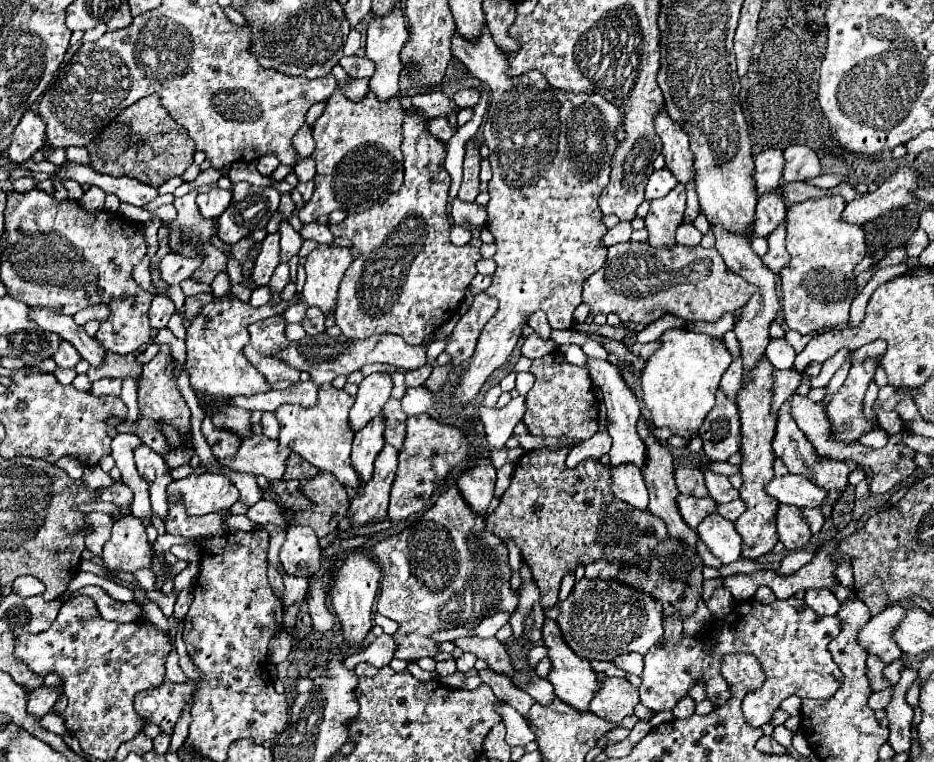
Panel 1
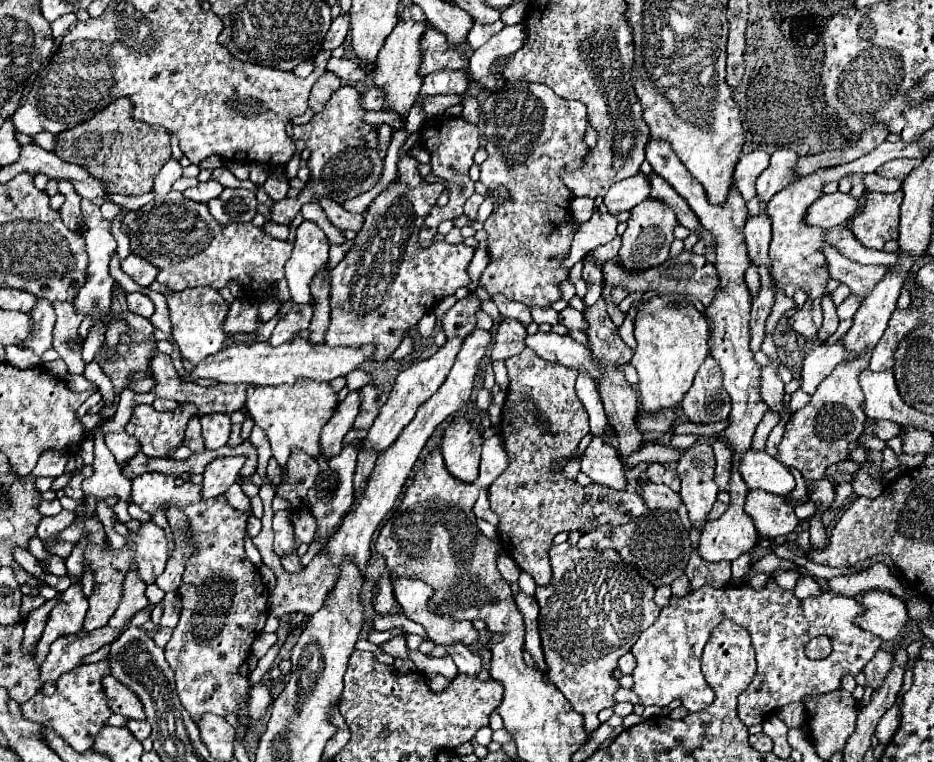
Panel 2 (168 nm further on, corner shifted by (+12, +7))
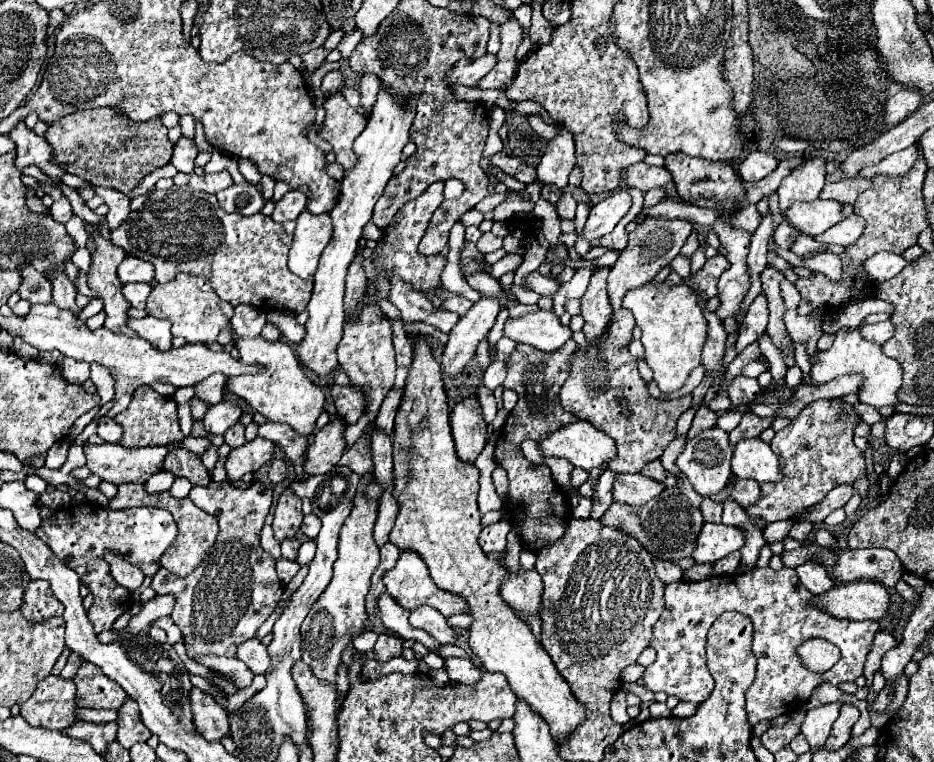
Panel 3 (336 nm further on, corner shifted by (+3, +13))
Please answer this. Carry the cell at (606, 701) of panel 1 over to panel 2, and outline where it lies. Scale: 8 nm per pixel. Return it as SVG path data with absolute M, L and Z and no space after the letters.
M568 542L550 548L552 562L552 580L548 586L536 588L536 600L540 604L540 636L542 648L548 662L550 682L568 698L576 712L584 714L584 728L592 732L600 726L598 712L616 704L614 694L620 688L620 682L612 678L616 662L622 654L630 652L638 634L646 630L660 614L660 608L654 604L654 586L646 582L632 566L622 562L614 550L578 550Z

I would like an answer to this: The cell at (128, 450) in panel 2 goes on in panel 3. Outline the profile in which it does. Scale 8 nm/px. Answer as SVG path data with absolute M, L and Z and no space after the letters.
M103 416L103 418L99 418L99 422L97 422L97 434L99 434L99 438L103 438L105 442L119 442L119 438L121 438L121 434L123 434L123 428L121 428L115 420Z

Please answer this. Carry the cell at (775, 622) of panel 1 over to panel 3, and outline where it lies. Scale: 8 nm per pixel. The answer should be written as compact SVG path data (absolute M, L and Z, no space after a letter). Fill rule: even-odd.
M755 568L745 574L713 576L701 582L679 580L665 586L665 610L653 626L651 640L651 646L657 650L657 660L645 670L645 686L651 692L663 690L685 702L705 702L715 686L713 676L705 670L705 638L715 618L727 610L743 612L753 622L751 648L757 658L757 672L755 682L745 692L747 720L751 726L761 720L799 710L821 682L829 682L833 686L841 682L855 682L863 674L867 650L879 630L879 622L833 618L813 608L811 598L813 594L799 584L799 578L791 568ZM809 638L825 638L833 642L841 650L841 660L823 674L807 670L795 648Z

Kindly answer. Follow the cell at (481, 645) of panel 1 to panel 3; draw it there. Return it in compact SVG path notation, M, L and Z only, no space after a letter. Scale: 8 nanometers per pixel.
M401 550L397 564L383 574L383 584L385 584L387 592L391 594L391 598L399 606L403 606L405 610L415 610L419 606L431 606L431 608L437 608L443 616L453 616L453 614L467 612L467 602L461 596L445 592L445 590L435 586L423 558L417 556L417 552L413 552L413 550Z

